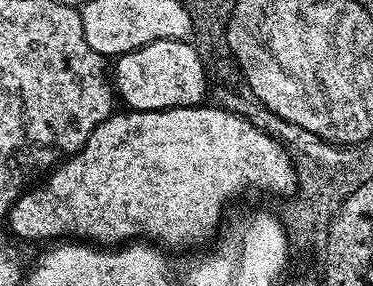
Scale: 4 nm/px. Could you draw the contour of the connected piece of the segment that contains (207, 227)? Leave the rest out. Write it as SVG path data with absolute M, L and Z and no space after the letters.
M209 105L113 112L74 156L57 165L39 184L28 189L32 197L48 197L48 233L54 239L79 239L100 247L119 247L141 239L159 242L164 247L200 245L217 236L224 208L247 189L277 193L281 199L295 194L298 174L292 166L291 155L287 153L289 150L273 134L259 129L256 122L247 121L228 109Z

